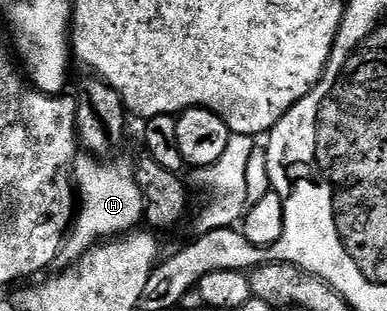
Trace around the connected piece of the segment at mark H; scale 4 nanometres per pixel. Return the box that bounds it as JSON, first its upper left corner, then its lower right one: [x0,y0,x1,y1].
[64,156,146,260]

